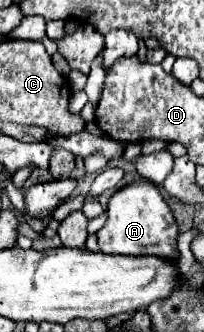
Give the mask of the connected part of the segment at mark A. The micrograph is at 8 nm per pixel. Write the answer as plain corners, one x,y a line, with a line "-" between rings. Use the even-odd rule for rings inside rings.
133,181
131,185
117,191
107,205
107,223
97,233
99,249
107,255
155,255
161,259
179,261
177,237
179,227
169,209
163,201
159,189
153,183

